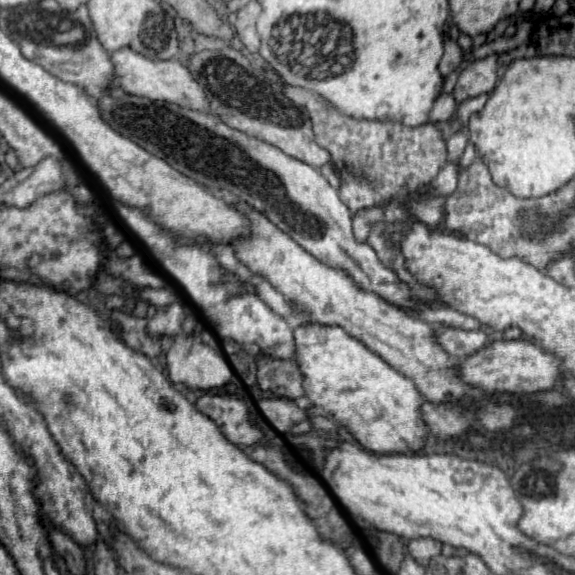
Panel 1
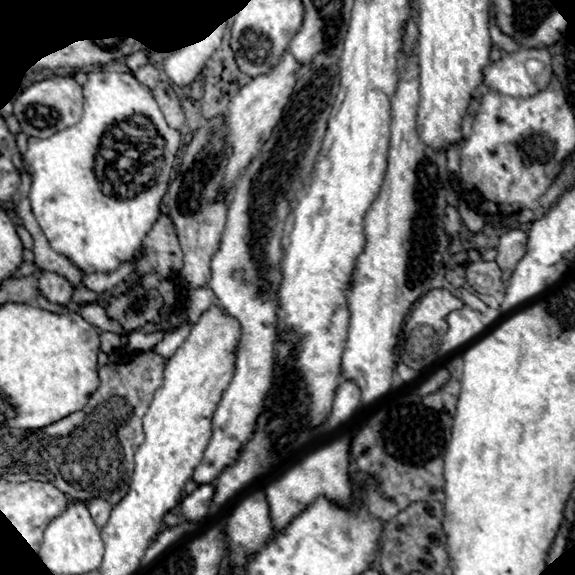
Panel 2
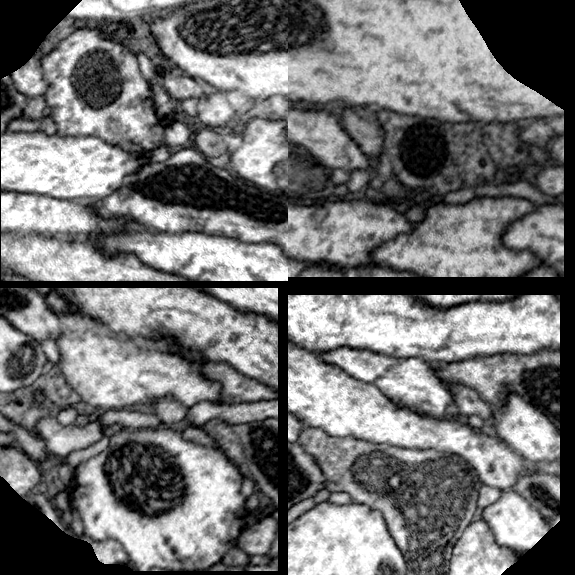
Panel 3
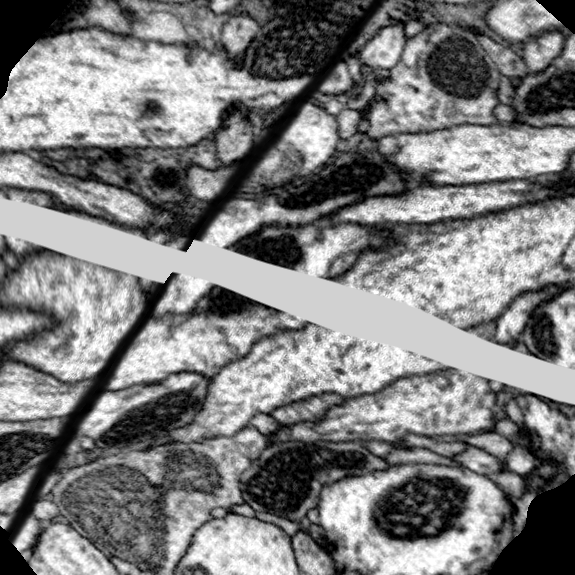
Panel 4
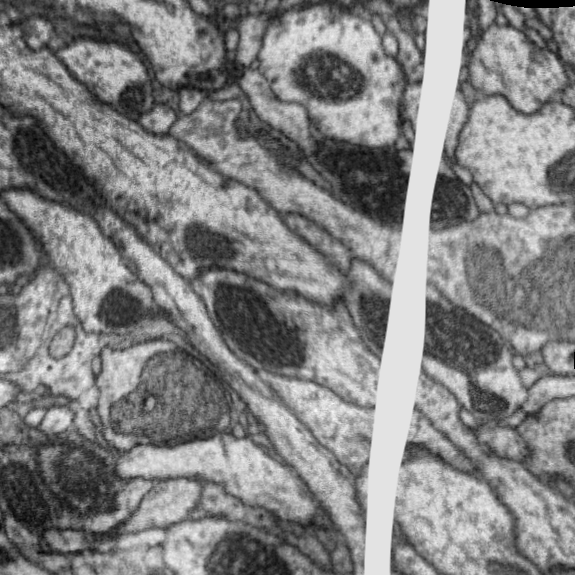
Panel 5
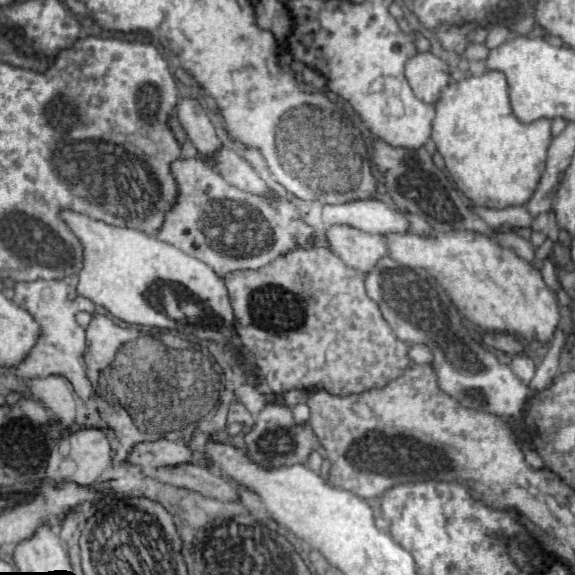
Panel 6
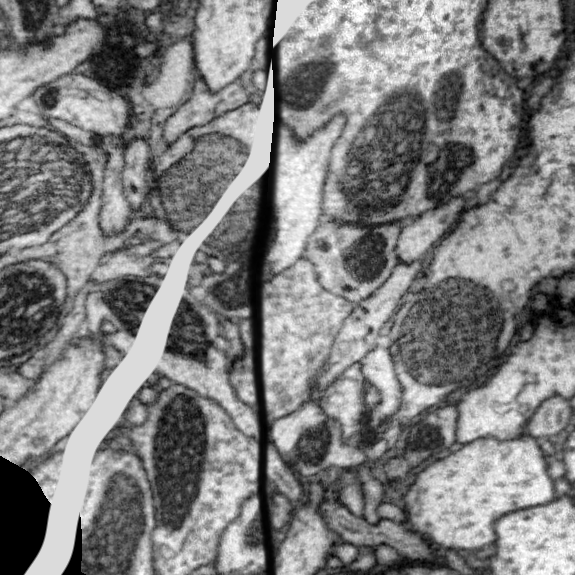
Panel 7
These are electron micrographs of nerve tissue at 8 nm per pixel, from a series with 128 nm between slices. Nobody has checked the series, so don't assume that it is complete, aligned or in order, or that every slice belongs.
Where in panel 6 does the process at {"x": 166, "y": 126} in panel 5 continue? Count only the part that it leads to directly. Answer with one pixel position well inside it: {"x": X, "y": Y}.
{"x": 195, "y": 121}

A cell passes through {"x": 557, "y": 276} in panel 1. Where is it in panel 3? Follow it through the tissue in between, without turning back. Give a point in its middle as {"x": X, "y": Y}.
{"x": 487, "y": 495}

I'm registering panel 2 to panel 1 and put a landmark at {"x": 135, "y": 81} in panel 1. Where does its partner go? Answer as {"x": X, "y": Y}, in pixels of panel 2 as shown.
{"x": 300, "y": 54}

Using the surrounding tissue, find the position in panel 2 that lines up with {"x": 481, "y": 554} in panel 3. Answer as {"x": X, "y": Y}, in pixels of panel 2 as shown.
{"x": 41, "y": 512}

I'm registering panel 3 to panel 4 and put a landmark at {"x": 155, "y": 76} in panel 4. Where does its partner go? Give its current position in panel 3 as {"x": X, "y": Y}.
{"x": 423, "y": 36}

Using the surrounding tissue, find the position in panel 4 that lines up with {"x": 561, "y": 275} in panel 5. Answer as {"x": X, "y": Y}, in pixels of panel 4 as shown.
{"x": 114, "y": 510}

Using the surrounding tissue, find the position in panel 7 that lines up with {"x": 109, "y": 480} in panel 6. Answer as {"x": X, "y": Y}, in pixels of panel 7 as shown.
{"x": 92, "y": 153}

